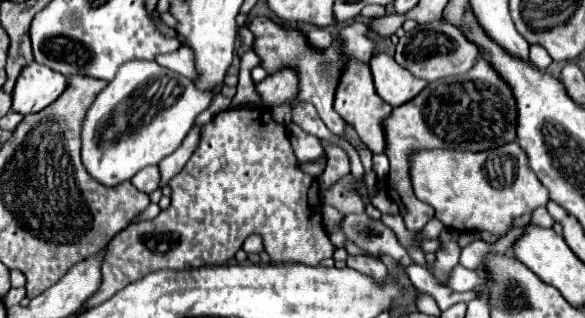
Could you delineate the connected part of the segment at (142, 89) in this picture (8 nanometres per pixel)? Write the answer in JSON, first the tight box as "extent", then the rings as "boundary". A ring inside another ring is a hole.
{"extent":[82,61,220,185],"boundary":[[[128,61],[120,67],[118,75],[108,83],[108,87],[96,97],[90,107],[84,129],[82,129],[82,163],[86,171],[104,185],[118,185],[132,179],[142,167],[158,165],[166,155],[170,155],[182,139],[192,129],[196,117],[206,111],[220,89],[198,89],[190,79],[160,67],[156,61]]]}

